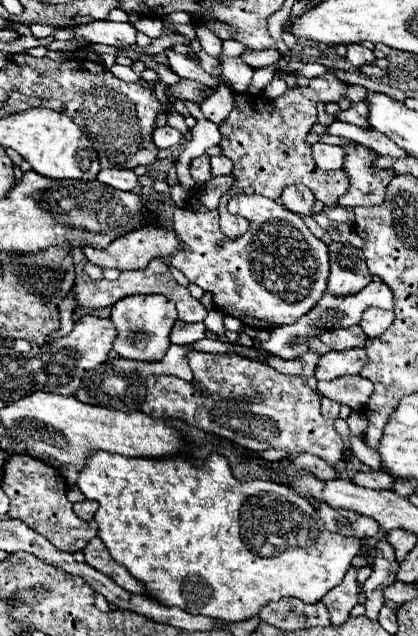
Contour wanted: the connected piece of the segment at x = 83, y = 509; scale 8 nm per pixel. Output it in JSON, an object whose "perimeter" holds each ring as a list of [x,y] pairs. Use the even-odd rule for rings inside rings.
{"perimeter":[[[84,500],[84,502],[74,504],[74,512],[82,520],[92,520],[94,514],[96,514],[96,510],[98,510],[98,502],[94,502],[94,500]]]}

